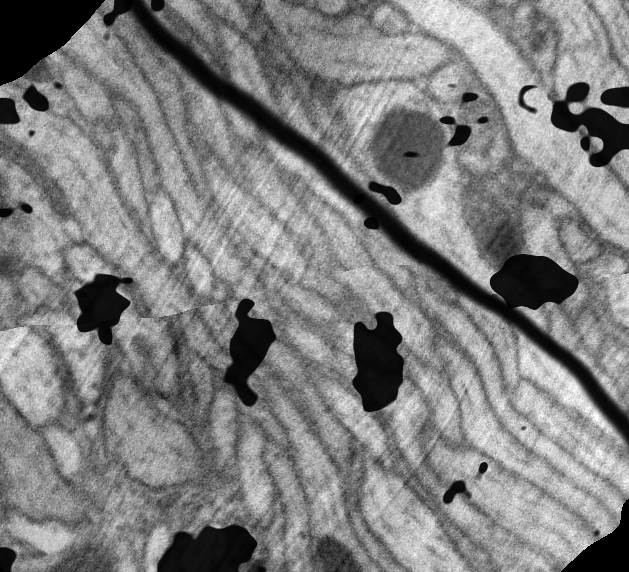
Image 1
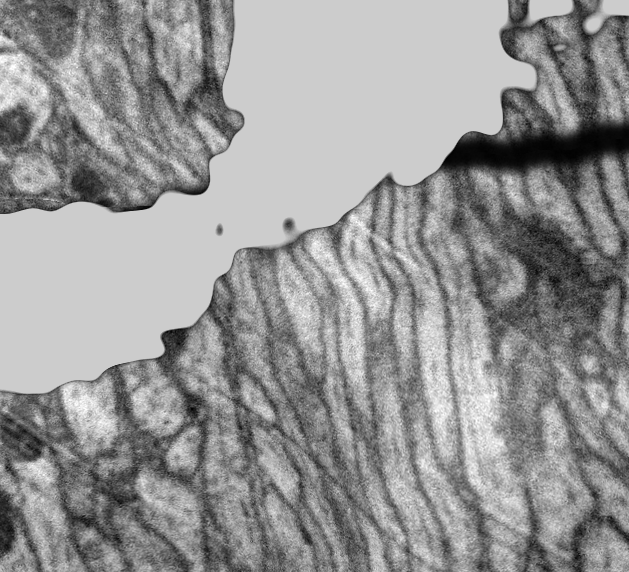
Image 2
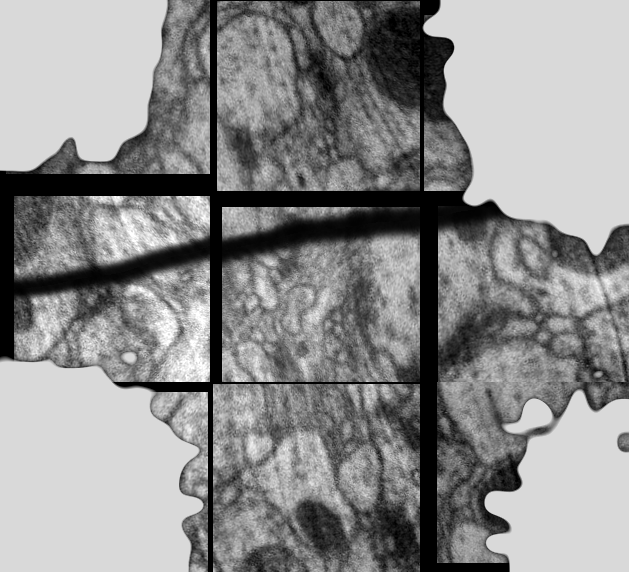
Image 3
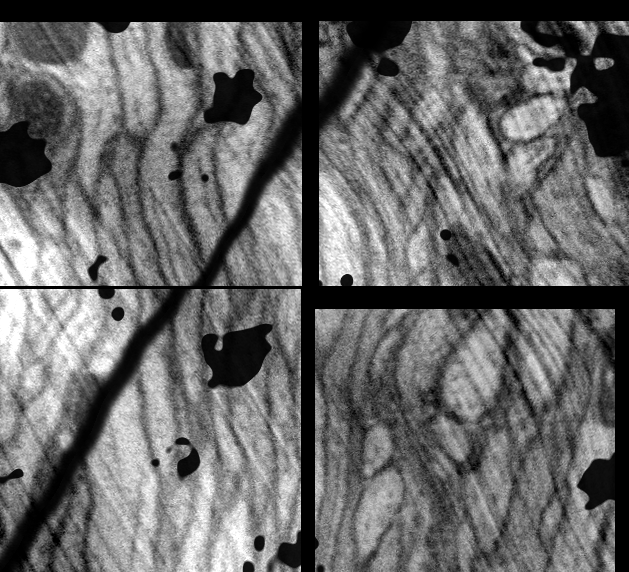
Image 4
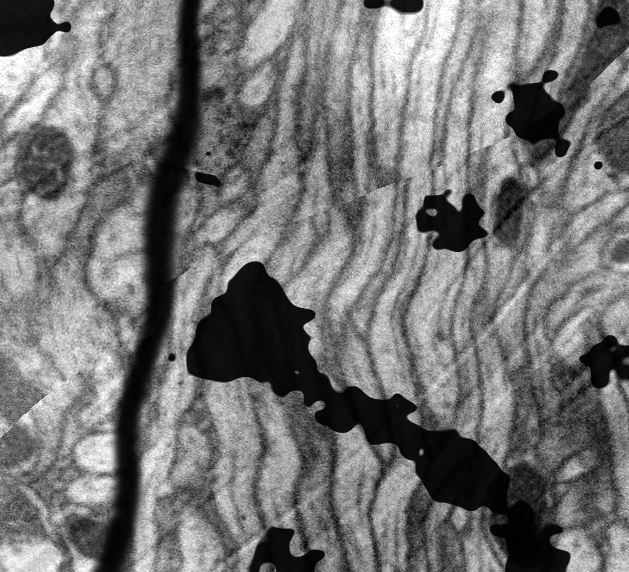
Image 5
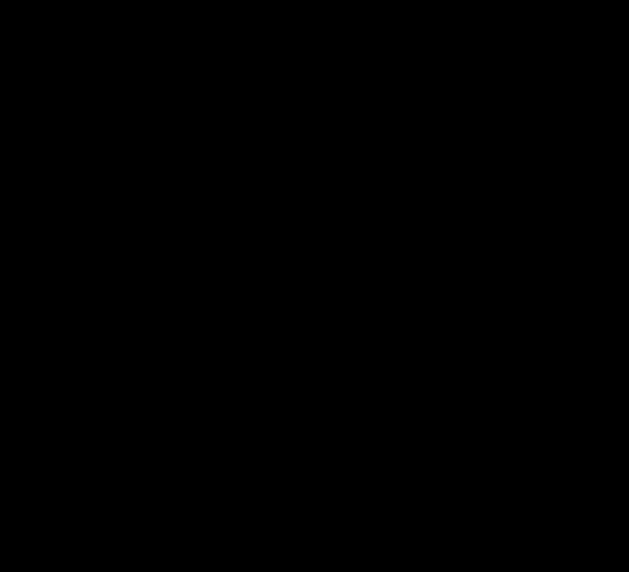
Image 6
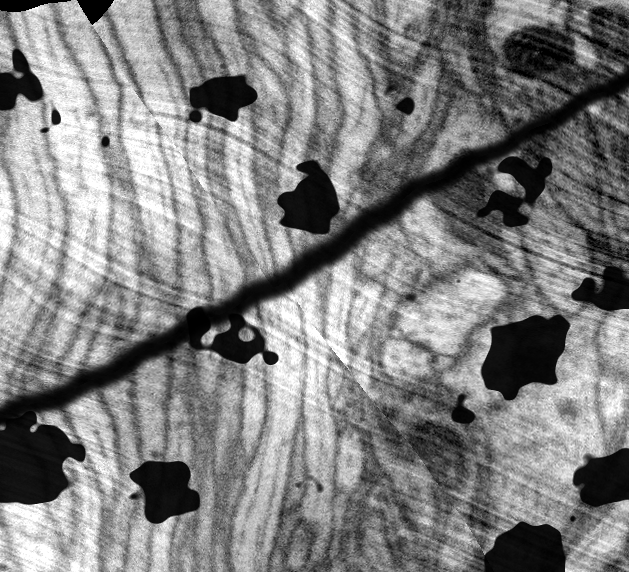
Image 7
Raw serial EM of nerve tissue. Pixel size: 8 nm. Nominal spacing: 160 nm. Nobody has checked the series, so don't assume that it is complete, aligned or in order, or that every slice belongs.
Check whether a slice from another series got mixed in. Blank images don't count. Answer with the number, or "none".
3

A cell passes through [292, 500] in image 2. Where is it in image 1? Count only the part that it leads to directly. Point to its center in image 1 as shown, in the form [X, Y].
[169, 240]

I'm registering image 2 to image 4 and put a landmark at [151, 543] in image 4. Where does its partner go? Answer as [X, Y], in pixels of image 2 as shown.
[536, 507]

